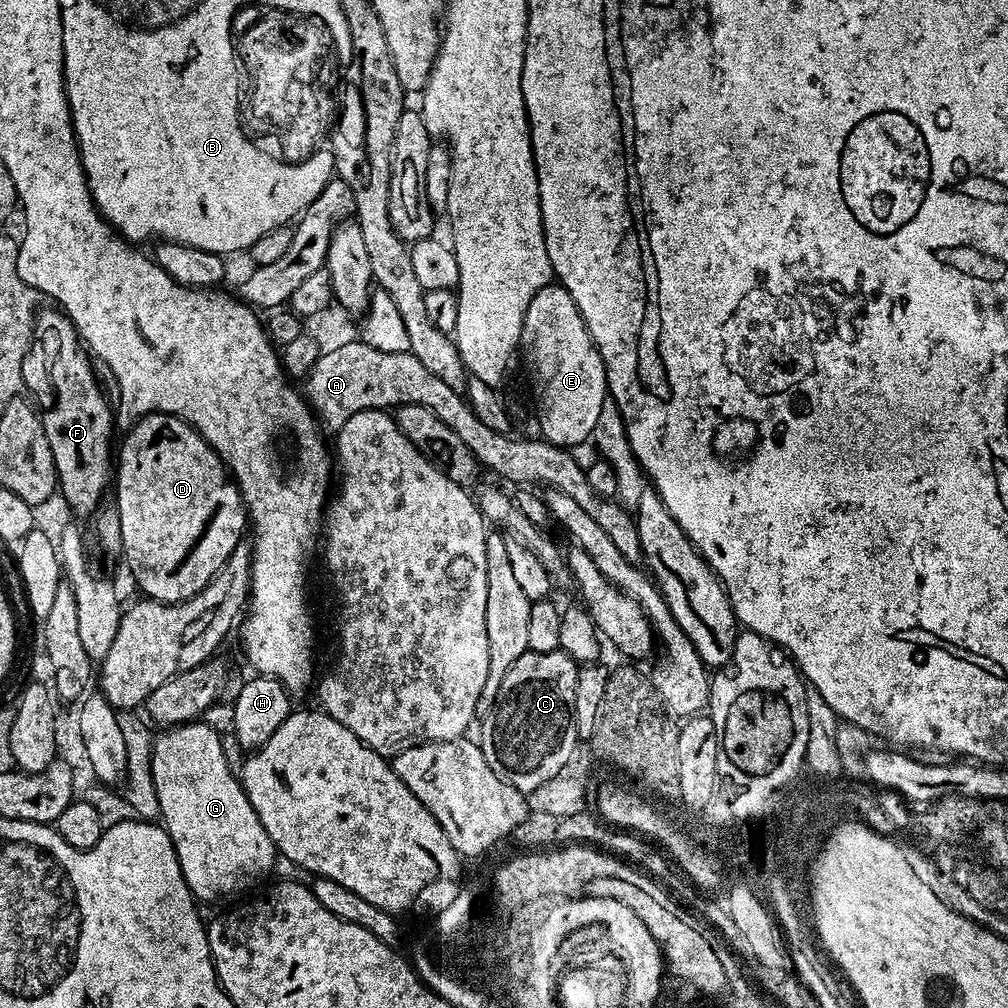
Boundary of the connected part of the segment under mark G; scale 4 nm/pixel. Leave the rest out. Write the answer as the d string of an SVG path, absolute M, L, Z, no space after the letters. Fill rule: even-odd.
M200 723L171 727L155 739L152 772L163 827L175 846L188 889L197 901L203 903L238 892L266 874L268 876L273 871L278 853L257 812L250 806L241 781L232 774L219 734L212 727Z

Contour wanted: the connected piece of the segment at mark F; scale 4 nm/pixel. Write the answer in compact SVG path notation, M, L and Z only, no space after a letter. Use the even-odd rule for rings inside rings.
M55 307L37 311L36 332L52 332L57 340L56 353L52 356L52 388L56 391L56 401L52 409L43 413L44 429L46 430L46 442L50 442L50 454L54 454L54 466L56 467L56 483L58 492L64 496L68 508L73 517L91 517L105 499L104 491L109 491L110 481L114 476L114 444L112 448L112 434L114 435L113 413L114 408L108 405L100 384L96 381L96 372L92 369L93 357L84 347L76 327L68 321L68 317Z

